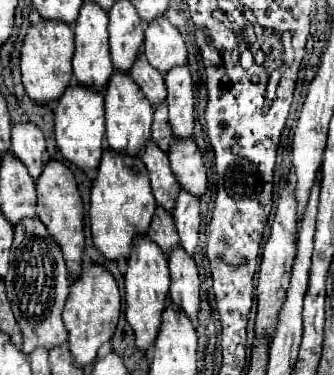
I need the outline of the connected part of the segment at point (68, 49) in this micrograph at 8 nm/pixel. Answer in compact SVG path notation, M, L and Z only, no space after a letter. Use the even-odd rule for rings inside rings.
M40 20L28 26L28 32L20 50L20 70L26 94L44 104L60 98L72 80L72 26L60 20Z

